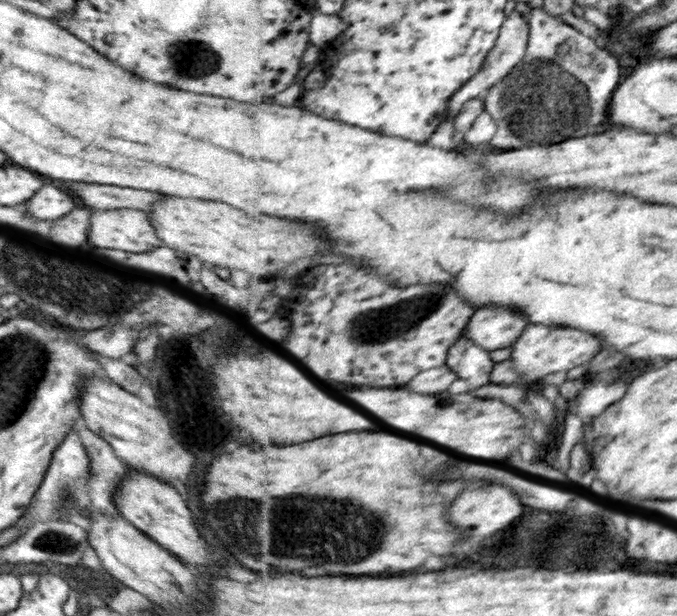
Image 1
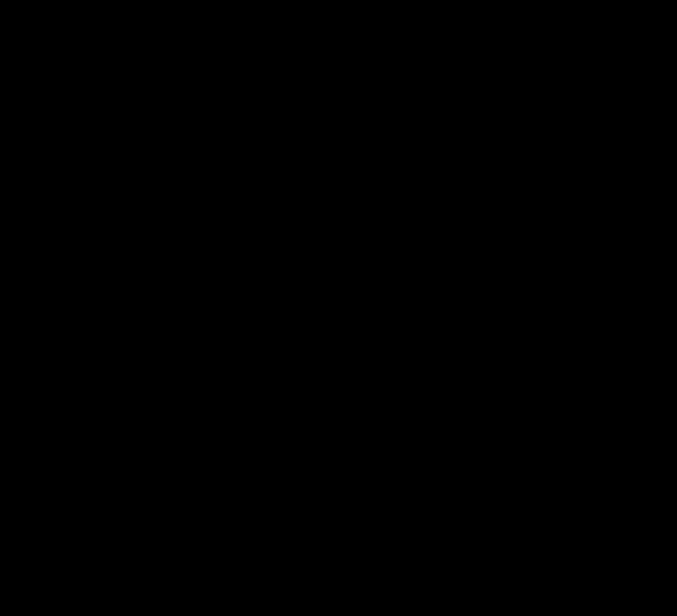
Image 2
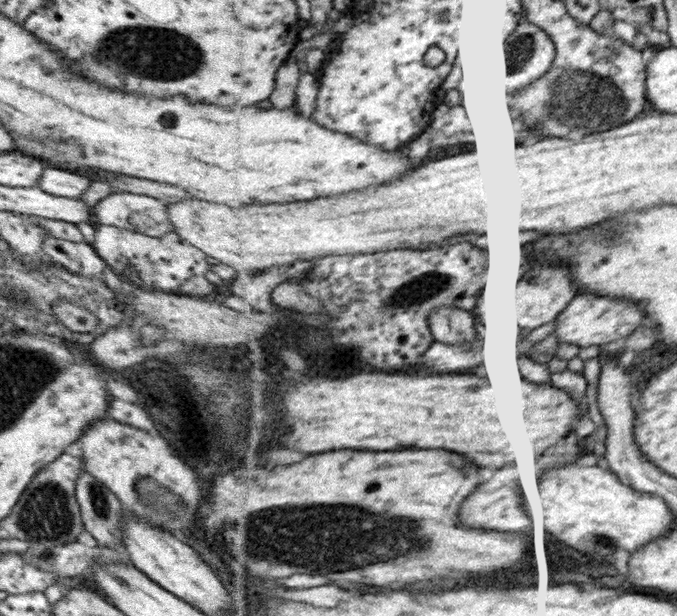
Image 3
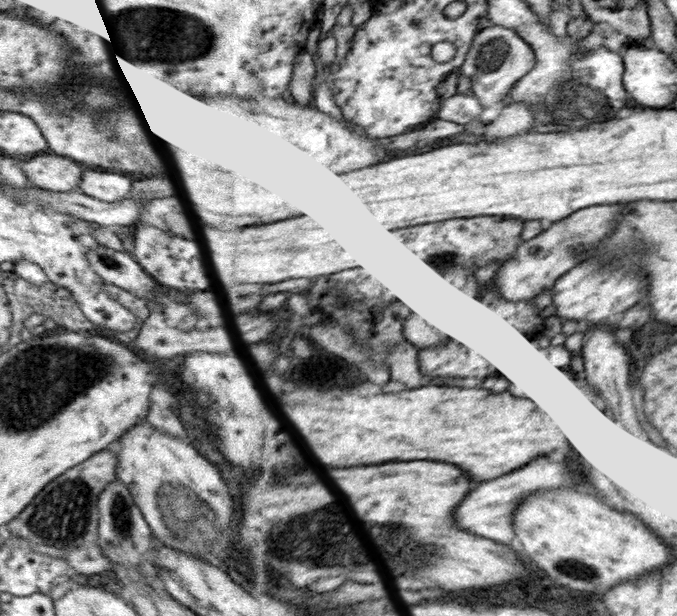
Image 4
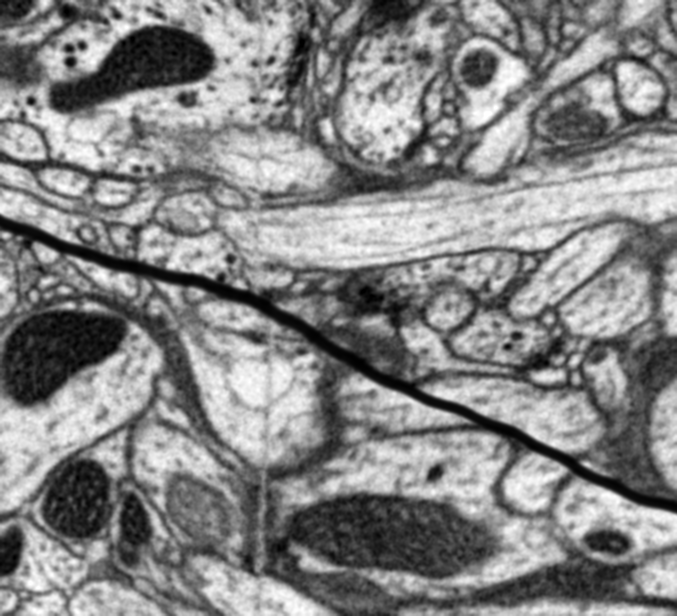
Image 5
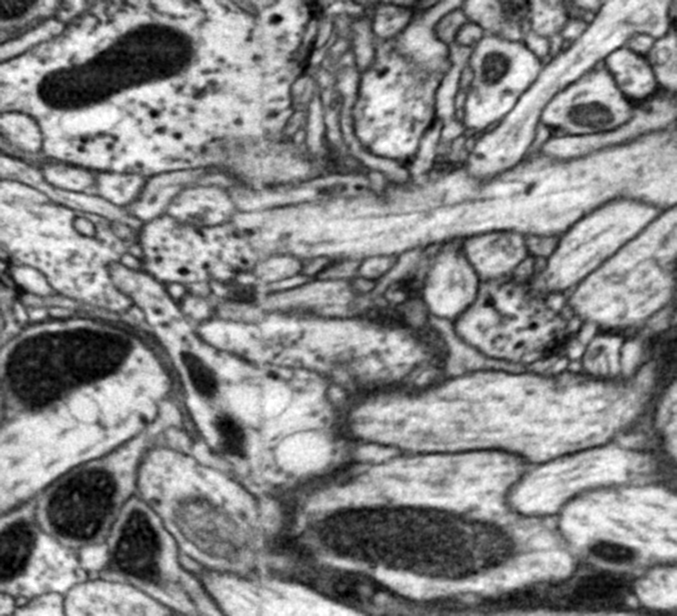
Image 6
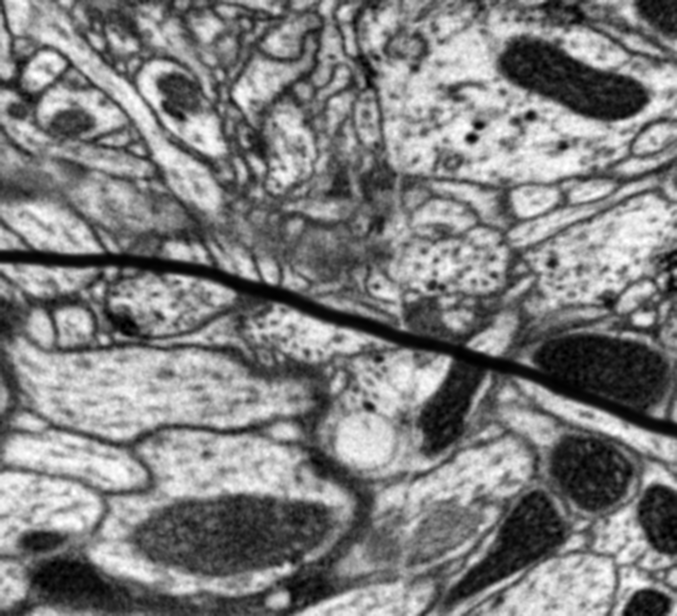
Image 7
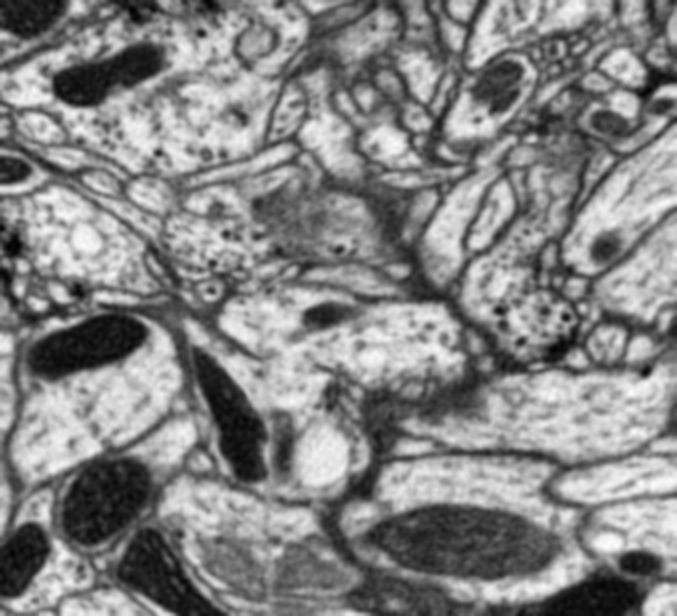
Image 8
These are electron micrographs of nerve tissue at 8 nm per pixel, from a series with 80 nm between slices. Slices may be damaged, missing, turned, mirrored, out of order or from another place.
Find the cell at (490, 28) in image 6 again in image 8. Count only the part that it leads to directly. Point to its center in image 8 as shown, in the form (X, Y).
(462, 5)

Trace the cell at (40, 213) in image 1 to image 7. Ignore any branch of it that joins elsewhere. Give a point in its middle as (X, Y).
(527, 202)

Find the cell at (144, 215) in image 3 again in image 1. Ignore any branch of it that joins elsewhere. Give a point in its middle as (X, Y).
(126, 230)

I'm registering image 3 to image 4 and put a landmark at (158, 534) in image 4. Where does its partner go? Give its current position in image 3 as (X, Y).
(143, 528)

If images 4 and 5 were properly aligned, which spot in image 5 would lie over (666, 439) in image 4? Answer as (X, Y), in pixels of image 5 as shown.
(657, 475)

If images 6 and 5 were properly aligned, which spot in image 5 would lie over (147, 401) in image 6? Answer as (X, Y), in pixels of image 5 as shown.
(152, 382)

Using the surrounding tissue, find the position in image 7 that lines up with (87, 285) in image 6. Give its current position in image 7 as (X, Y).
(587, 294)

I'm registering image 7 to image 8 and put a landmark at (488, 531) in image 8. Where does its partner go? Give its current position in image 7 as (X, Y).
(188, 522)

